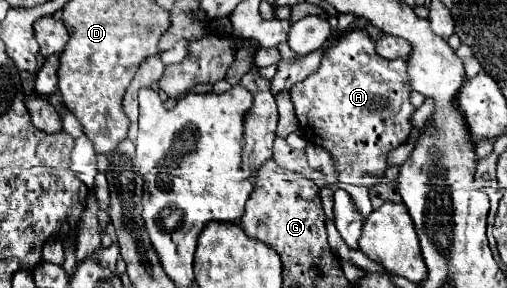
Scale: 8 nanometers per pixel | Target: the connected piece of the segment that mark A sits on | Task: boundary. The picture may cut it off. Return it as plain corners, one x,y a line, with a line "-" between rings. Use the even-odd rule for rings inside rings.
366,31
344,35
334,49
324,53
320,67
290,89
300,129
308,141
322,145
334,163
342,183
362,177
384,177
388,153
410,135
410,85
406,85
406,61
382,59
374,53
374,41

